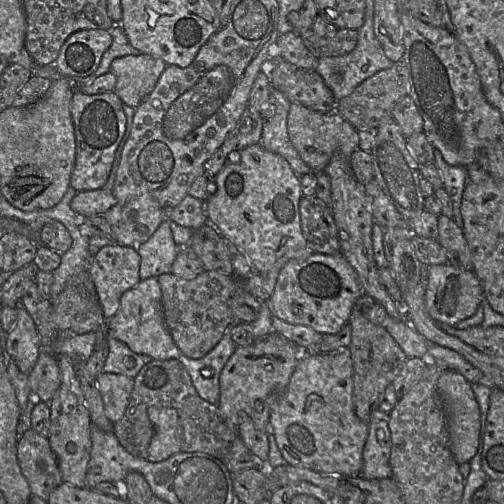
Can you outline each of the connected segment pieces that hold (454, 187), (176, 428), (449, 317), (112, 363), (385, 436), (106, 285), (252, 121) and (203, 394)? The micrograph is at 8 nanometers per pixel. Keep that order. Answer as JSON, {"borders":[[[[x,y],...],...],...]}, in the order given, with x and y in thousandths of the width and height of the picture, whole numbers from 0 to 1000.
{"borders":[[[[861,298],[861,327],[871,335],[881,375],[897,399],[899,437],[917,452],[917,431],[913,421],[917,387],[929,363],[925,331],[891,327],[879,313],[875,302]]],[[[300,806],[292,819],[306,847],[306,863],[290,911],[317,917],[359,897],[363,851],[349,812]]],[[[897,520],[847,530],[843,599],[847,617],[859,633],[903,647],[909,639],[938,627],[958,593],[956,562],[938,538]]],[[[210,671],[214,704],[204,730],[206,738],[266,750],[288,722],[304,714],[296,704],[264,698],[248,681],[236,675]]],[[[742,813],[732,837],[732,859],[720,891],[720,929],[714,946],[760,950],[776,946],[776,861],[772,819]]],[[[222,482],[185,510],[175,540],[192,573],[210,635],[230,623],[240,585],[278,558],[278,508],[270,492]]],[[[486,216],[468,250],[450,266],[442,288],[444,304],[478,300],[494,290],[514,286],[520,270],[522,236],[518,226]]],[[[452,651],[437,679],[403,710],[381,712],[363,702],[353,710],[371,732],[395,786],[419,802],[435,798],[435,744],[470,688]]]]}

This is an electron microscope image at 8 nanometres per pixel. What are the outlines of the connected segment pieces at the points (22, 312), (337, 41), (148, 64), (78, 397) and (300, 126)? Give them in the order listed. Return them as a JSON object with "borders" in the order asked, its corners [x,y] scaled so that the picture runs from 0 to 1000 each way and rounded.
{"borders":[[[[44,605],[34,609],[34,633],[14,659],[10,692],[38,734],[58,744],[83,690],[71,645]]],[[[621,58],[593,67],[609,97],[629,115],[667,113],[694,105],[708,89],[710,60],[671,58],[661,71],[635,73]]],[[[294,107],[230,115],[220,141],[232,155],[228,183],[246,206],[274,212],[306,179],[331,127]]],[[[129,702],[111,708],[119,732],[121,758],[115,774],[97,796],[101,893],[111,905],[123,950],[155,968],[171,968],[171,938],[183,891],[181,827],[169,800],[161,764],[145,728],[145,716]]],[[[577,204],[569,252],[581,290],[621,341],[643,341],[665,302],[677,302],[692,317],[694,308],[712,296],[710,258],[669,220],[635,224]]]]}

